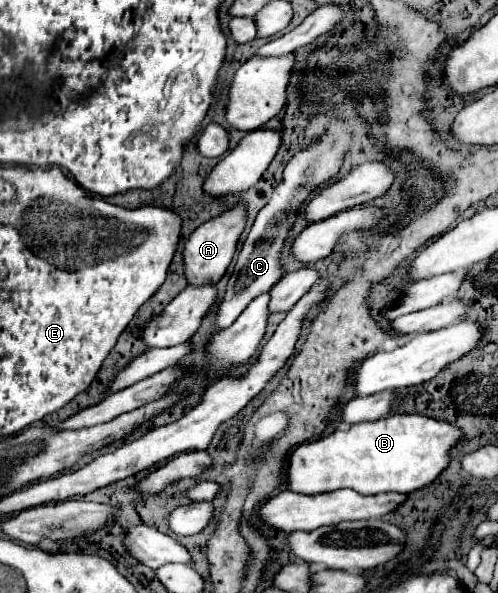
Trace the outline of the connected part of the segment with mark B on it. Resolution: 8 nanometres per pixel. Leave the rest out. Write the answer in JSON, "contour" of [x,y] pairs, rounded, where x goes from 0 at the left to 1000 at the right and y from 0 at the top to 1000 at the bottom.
{"contour":[[[791,698],[751,712],[707,715],[639,742],[602,749],[582,762],[570,809],[582,830],[635,836],[683,823],[707,823],[731,836],[767,830],[819,833],[871,813],[900,786],[900,759],[928,728],[896,712],[847,698]]]}

